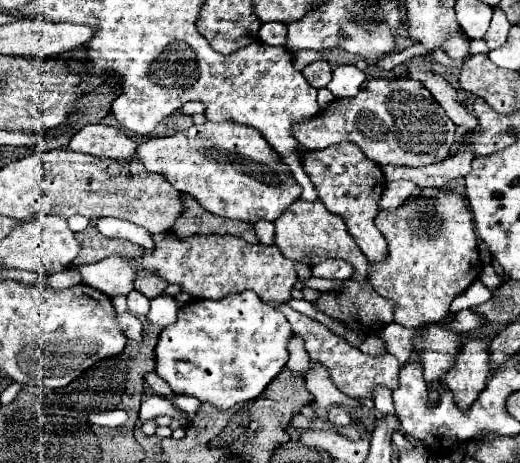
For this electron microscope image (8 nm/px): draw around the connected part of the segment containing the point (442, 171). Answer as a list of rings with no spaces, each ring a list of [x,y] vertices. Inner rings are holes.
[[[461,150],[447,160],[425,168],[407,168],[407,166],[383,166],[385,178],[391,180],[413,180],[419,188],[445,188],[451,180],[465,176],[471,170],[473,152]]]

